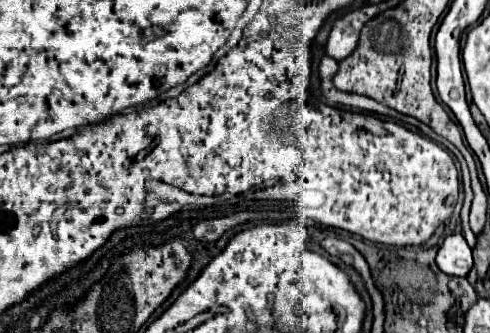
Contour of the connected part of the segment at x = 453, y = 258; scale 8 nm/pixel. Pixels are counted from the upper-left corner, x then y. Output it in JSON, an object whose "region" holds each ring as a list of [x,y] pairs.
{"region":[[[461,233],[449,235],[439,253],[437,253],[437,265],[443,273],[455,275],[455,277],[465,277],[471,267],[473,267],[473,257],[471,257],[471,247],[467,245],[465,237]]]}

